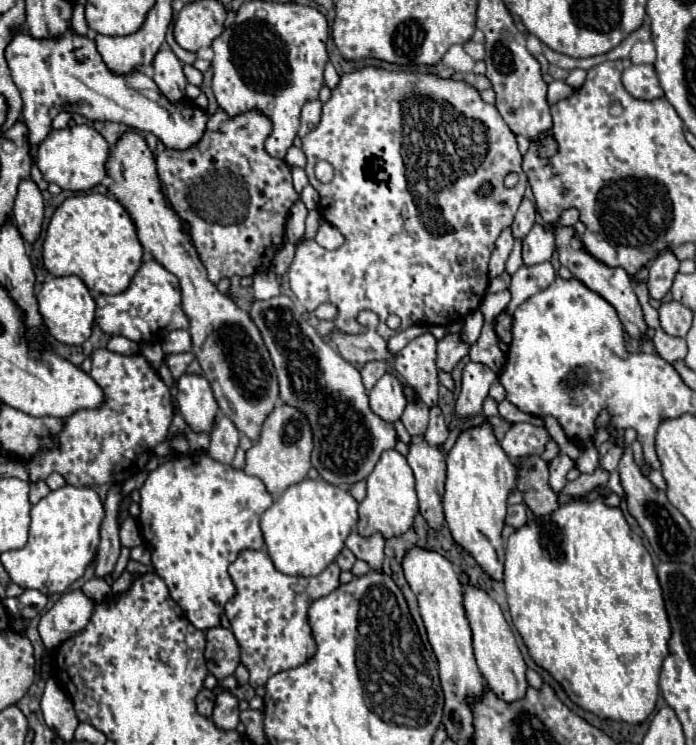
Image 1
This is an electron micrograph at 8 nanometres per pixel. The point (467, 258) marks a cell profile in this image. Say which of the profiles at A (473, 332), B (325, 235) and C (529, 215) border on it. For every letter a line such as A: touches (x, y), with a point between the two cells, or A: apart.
A: touches (471, 313)
B: touches (340, 233)
C: touches (516, 212)

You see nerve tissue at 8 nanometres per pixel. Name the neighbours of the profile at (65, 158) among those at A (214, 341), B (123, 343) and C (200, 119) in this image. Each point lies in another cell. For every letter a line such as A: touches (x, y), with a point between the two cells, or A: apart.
A: touches (107, 161)
B: apart
C: touches (41, 144)

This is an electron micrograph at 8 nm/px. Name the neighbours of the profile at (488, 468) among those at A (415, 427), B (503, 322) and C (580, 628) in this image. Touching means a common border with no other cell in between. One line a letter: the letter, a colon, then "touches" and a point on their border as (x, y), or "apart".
A: apart
B: apart
C: touches (503, 561)

